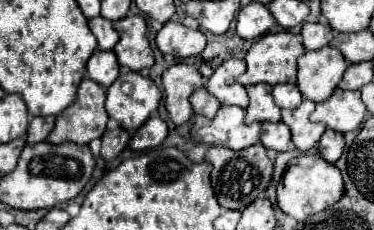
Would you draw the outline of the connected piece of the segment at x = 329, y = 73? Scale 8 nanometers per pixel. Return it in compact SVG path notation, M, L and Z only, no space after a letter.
M330 45L306 51L298 61L298 89L304 99L314 103L326 101L338 87L346 71L342 53Z

